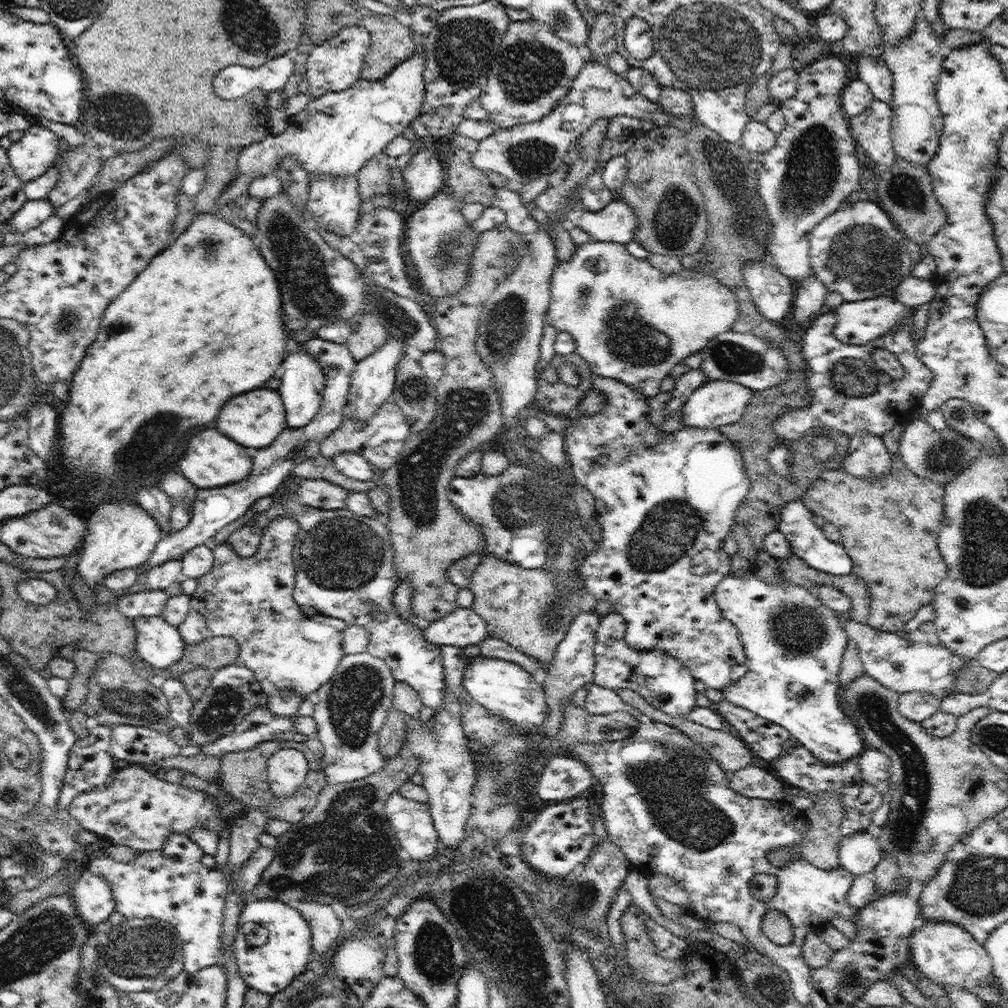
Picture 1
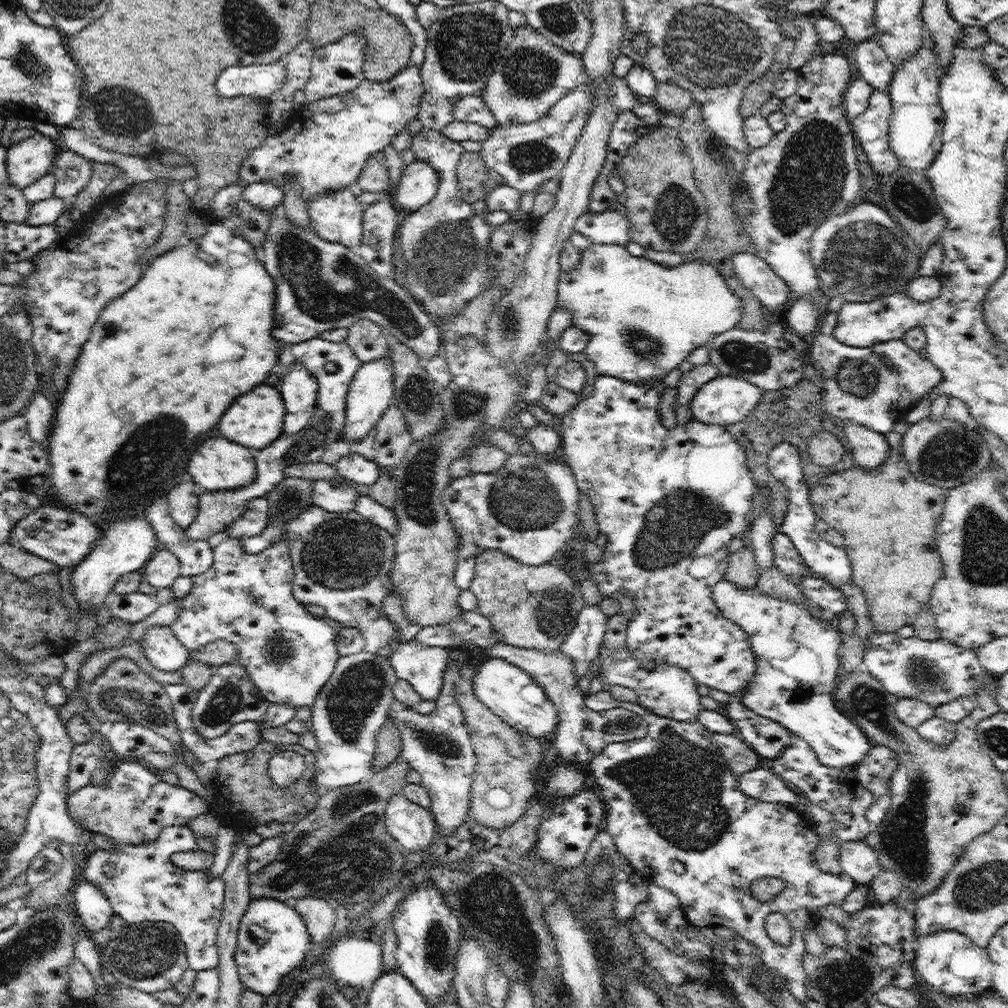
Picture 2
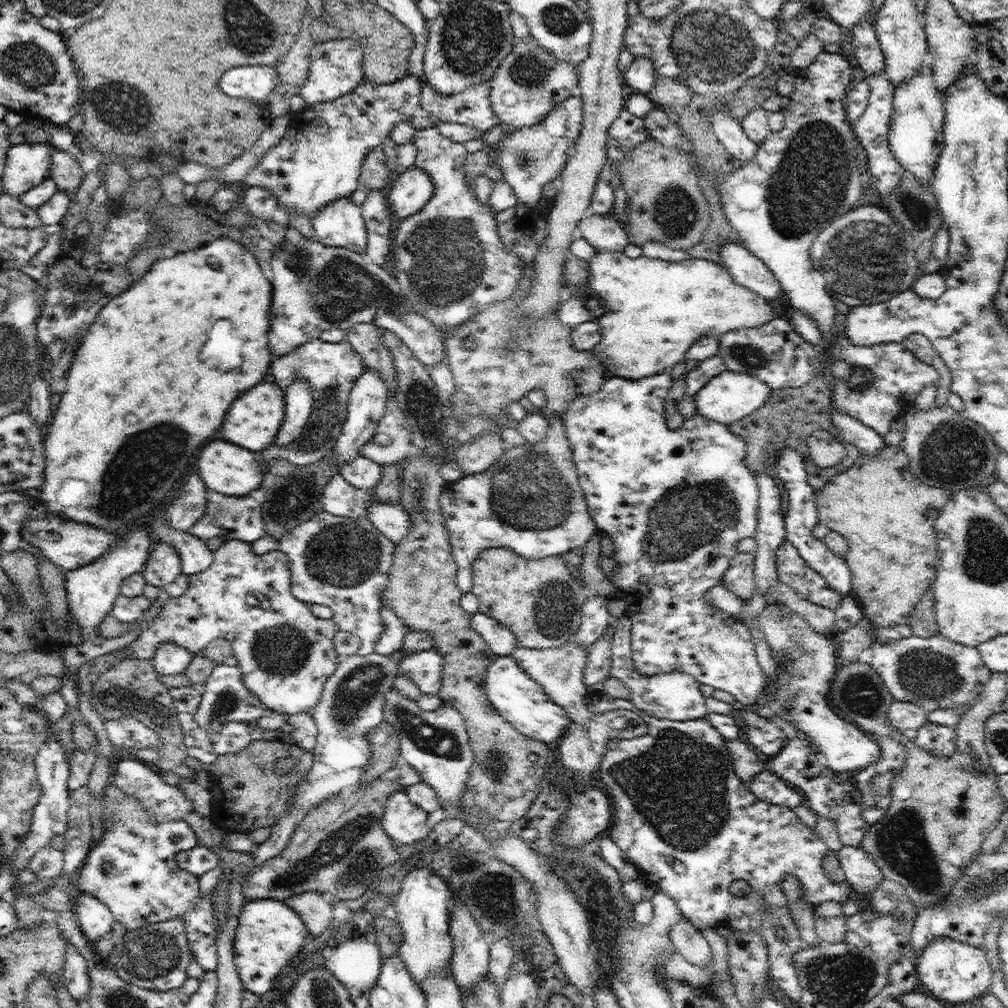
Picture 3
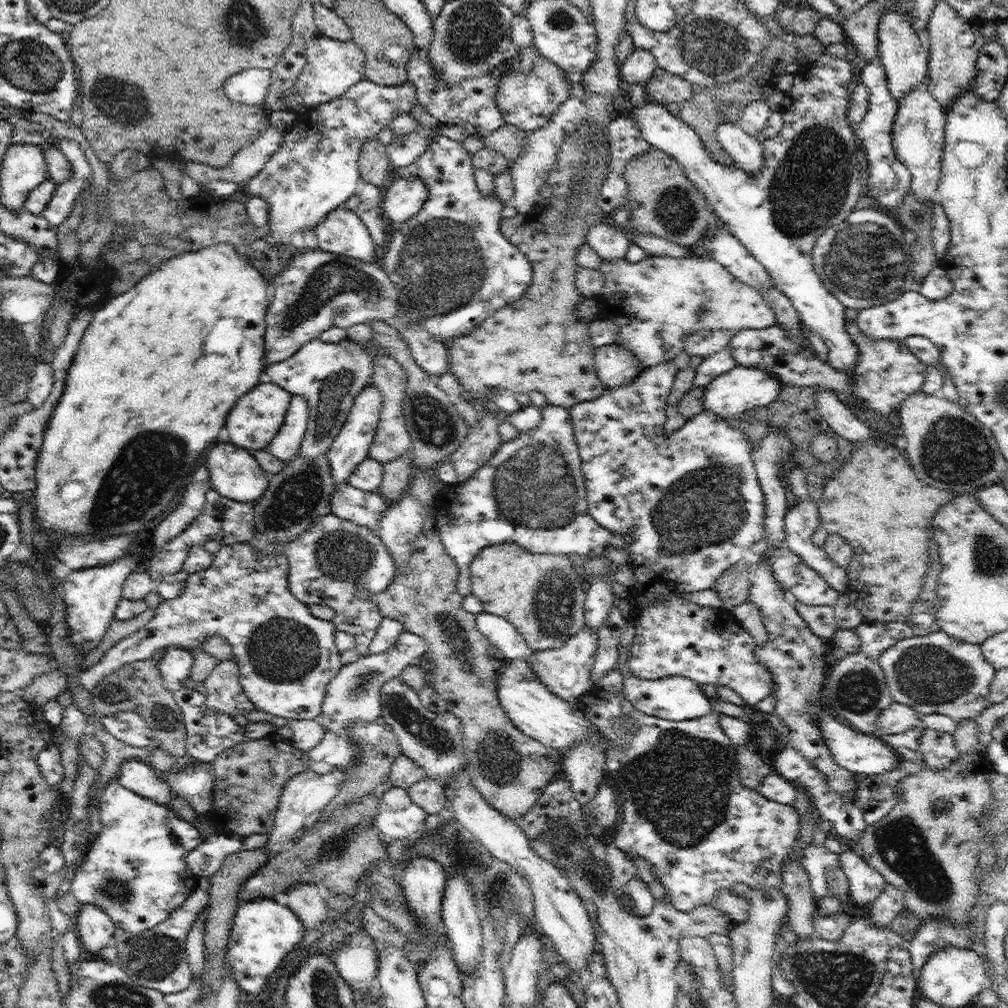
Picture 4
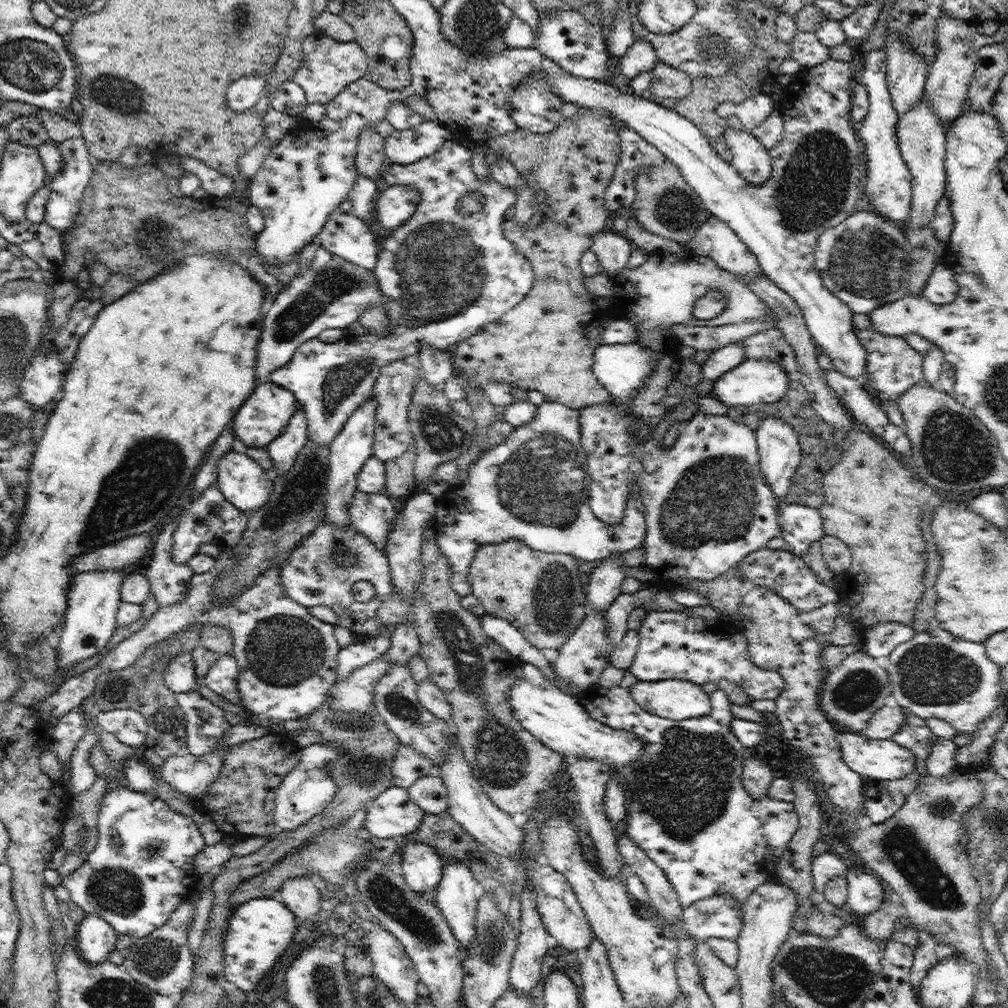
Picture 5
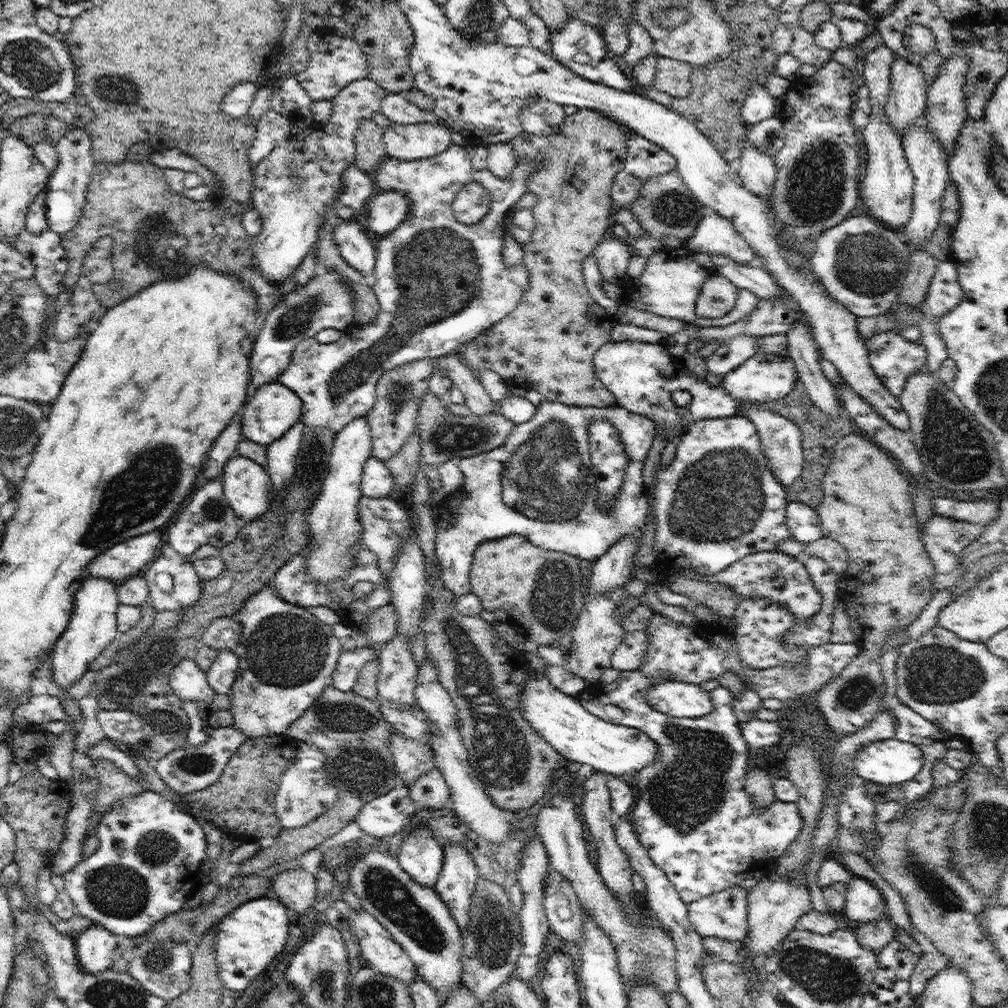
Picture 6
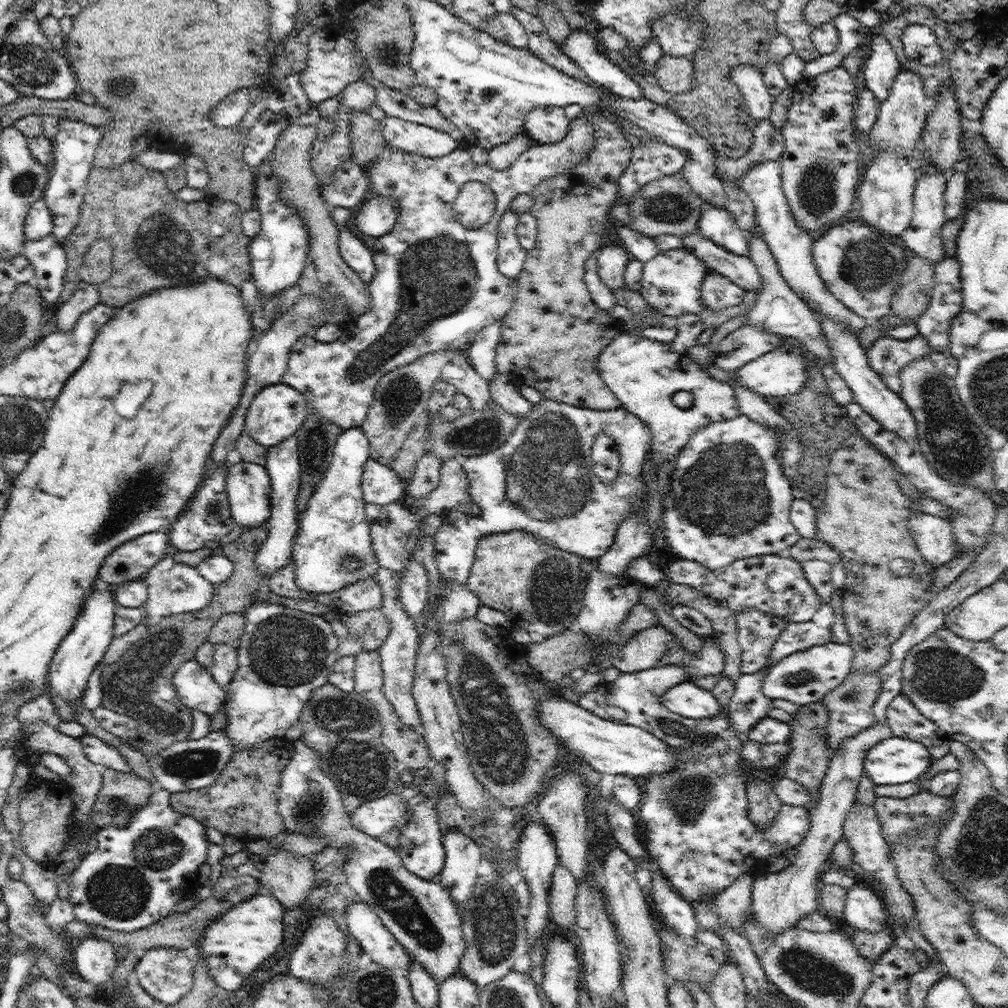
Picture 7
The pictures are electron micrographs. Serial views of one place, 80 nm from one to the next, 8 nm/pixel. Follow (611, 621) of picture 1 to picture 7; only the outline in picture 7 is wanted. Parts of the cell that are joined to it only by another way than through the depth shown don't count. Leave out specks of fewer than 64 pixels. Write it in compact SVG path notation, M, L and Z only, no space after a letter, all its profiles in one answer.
M692 680L671 686L662 696L666 710L685 718L712 719L722 713L713 691L698 687Z

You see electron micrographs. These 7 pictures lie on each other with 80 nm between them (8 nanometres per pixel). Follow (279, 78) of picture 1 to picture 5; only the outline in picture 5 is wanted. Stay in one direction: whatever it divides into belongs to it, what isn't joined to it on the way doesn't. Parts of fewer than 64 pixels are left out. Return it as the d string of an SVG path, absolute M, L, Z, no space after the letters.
M246 76L228 88L227 103L234 112L248 111L256 104L263 88L268 84L268 76Z

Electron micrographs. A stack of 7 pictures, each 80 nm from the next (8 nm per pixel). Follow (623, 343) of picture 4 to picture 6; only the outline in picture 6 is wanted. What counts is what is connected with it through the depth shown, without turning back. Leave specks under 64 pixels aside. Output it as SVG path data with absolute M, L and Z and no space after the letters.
M685 246L678 249L662 249L648 258L645 270L638 281L626 276L620 286L626 296L629 296L628 305L638 310L651 312L658 316L682 320L699 327L726 326L733 322L750 316L750 313L758 306L759 299L748 290L741 291L741 302L736 308L727 312L720 318L704 318L696 314L696 300L700 297L702 288L714 275L718 275L716 267L707 254L698 254L690 251Z

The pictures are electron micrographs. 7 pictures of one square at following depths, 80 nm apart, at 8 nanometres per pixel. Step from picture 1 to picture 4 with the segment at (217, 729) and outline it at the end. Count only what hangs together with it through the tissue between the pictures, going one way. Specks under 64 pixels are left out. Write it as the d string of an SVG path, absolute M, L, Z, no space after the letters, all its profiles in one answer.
M234 658L219 661L205 678L204 686L207 692L204 716L224 714L233 717L258 711L243 691L239 681L239 666Z

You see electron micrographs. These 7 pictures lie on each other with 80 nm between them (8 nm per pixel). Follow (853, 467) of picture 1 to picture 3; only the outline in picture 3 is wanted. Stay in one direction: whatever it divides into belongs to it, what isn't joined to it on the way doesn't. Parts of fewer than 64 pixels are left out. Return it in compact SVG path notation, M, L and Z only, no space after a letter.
M838 409L829 410L833 425L840 434L840 439L856 446L860 453L876 455L886 445L883 435L878 434L873 428L862 424L858 419Z

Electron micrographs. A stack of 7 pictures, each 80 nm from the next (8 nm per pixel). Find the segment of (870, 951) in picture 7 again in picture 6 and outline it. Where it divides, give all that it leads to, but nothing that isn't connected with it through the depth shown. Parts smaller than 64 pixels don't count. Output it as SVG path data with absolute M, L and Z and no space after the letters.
M889 914L877 920L867 921L866 924L854 925L853 931L857 941L864 948L871 948L876 954L896 936L896 927Z

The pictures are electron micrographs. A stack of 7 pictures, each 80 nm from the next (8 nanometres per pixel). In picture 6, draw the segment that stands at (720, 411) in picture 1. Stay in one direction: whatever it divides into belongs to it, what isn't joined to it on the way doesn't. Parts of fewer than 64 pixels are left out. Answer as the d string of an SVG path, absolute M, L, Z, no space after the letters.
M757 353L734 371L724 375L721 385L739 402L745 402L746 399L768 402L784 398L789 392L792 392L796 379L796 368L789 356L778 356L778 354L761 355Z

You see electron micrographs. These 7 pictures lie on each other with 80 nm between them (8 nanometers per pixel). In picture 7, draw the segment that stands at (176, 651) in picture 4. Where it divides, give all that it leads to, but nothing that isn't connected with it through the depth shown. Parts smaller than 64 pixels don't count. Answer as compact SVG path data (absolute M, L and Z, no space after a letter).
M195 659L182 663L182 666L174 673L173 685L184 707L187 707L191 711L198 710L210 715L210 717L218 713L227 699L227 691L222 689L216 680L214 680L209 667L203 667Z

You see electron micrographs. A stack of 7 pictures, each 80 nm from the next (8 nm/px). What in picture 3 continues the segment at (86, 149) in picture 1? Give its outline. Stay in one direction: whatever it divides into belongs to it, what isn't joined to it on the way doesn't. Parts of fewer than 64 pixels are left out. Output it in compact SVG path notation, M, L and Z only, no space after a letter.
M52 150L51 167L49 176L57 184L58 191L66 191L68 194L76 192L85 174L81 164L66 151Z

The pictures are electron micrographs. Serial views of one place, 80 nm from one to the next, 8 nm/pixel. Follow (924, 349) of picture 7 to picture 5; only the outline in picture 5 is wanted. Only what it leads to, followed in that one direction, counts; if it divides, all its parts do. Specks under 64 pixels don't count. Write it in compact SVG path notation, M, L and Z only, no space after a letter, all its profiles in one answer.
M874 329L857 330L858 338L862 341L864 348L868 351L866 357L866 374L869 378L862 383L875 400L878 406L882 401L899 401L899 398L913 384L923 380L923 356L906 342L905 337L886 336Z

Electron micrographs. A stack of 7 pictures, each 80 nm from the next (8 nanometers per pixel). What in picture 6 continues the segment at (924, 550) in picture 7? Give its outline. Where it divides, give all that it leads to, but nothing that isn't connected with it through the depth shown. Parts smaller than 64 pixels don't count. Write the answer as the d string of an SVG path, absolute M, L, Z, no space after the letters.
M936 514L924 524L921 530L921 541L924 543L924 548L935 568L934 591L955 587L963 581L963 574L969 569L970 565L975 565L976 562L963 562L961 560L961 552L971 542L974 542L983 533L984 529L984 525L972 524L967 520L956 520L955 518Z

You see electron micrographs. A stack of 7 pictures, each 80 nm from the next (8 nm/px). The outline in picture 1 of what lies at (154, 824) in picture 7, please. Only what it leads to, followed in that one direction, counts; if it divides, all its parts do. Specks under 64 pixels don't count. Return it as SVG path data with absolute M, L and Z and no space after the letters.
M170 834L162 850L138 851L131 861L114 861L107 856L88 865L111 886L115 910L126 918L156 918L169 922L183 942L183 970L195 973L223 960L222 923L228 894L227 876L203 866L202 848L186 834Z

